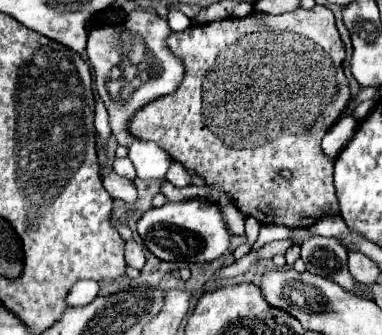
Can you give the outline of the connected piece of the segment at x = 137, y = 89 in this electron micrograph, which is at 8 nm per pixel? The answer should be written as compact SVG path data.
M134 11L128 15L124 25L92 29L88 35L86 53L96 71L94 85L108 109L110 129L118 145L130 147L136 141L136 137L128 133L132 117L150 101L174 93L184 79L184 63L168 49L166 43L170 33L172 29L168 23L156 13Z

